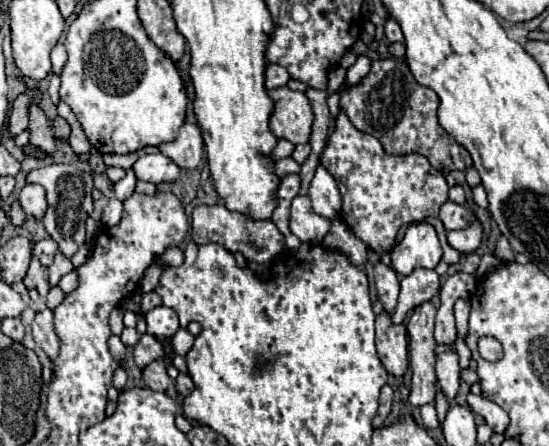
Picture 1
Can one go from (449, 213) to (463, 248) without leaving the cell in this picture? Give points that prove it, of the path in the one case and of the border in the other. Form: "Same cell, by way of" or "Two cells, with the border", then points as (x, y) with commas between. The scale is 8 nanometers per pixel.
Two cells, with the border (447, 231), (467, 228), (476, 218)

